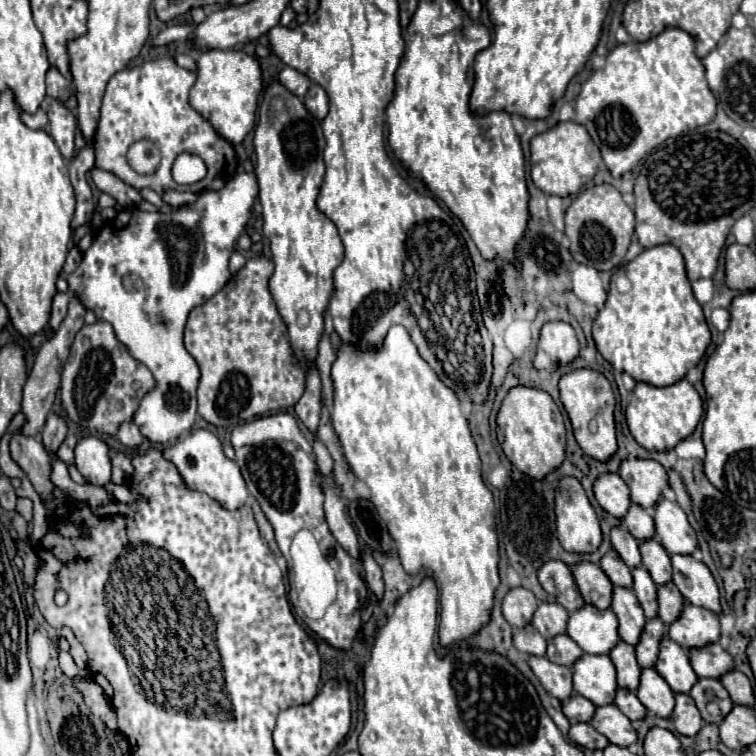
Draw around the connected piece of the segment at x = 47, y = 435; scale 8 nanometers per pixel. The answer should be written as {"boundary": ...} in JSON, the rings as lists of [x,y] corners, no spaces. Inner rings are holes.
{"boundary":[[[49,413],[47,421],[45,421],[45,427],[41,431],[41,441],[43,441],[43,445],[45,445],[45,449],[49,451],[51,457],[55,457],[57,447],[59,447],[59,443],[63,443],[65,435],[67,435],[65,419],[57,413]]]}

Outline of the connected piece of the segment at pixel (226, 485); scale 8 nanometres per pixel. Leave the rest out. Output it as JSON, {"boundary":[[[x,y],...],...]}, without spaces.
{"boundary":[[[197,429],[189,435],[183,435],[177,443],[163,449],[163,455],[171,463],[175,463],[175,467],[183,475],[183,481],[187,483],[187,487],[211,495],[227,509],[239,509],[247,503],[247,487],[245,487],[243,475],[239,471],[239,465],[225,457],[219,439],[211,431]]]}

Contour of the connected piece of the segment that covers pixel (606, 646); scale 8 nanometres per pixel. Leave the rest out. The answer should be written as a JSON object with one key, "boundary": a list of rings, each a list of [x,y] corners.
{"boundary":[[[583,605],[573,611],[567,621],[567,635],[591,655],[601,655],[611,651],[619,641],[617,619],[611,609],[599,611],[591,605]]]}

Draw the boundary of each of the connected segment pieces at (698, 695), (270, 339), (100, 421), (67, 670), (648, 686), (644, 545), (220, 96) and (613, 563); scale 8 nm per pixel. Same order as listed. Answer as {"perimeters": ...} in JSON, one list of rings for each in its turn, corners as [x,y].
{"perimeters":[[[[699,679],[693,685],[693,689],[689,691],[689,695],[693,697],[693,701],[705,721],[709,721],[709,711],[707,711],[709,701],[715,701],[723,715],[727,715],[727,711],[733,707],[731,697],[727,695],[727,689],[719,683],[719,679]]],[[[253,257],[233,275],[233,279],[209,301],[195,307],[185,327],[185,349],[201,369],[197,399],[199,415],[217,427],[235,427],[245,419],[265,415],[271,411],[293,407],[305,391],[305,367],[297,359],[289,341],[287,325],[281,319],[277,305],[269,293],[269,277],[273,275],[273,261],[267,257]]],[[[97,321],[85,325],[75,337],[71,355],[61,373],[61,401],[67,417],[83,431],[115,435],[119,423],[133,419],[139,399],[151,389],[151,383],[155,383],[151,371],[127,353],[127,349],[115,339],[113,327]]],[[[59,651],[59,663],[61,663],[61,669],[63,669],[63,673],[67,675],[67,677],[77,677],[77,675],[81,675],[81,677],[85,677],[85,675],[89,675],[87,673],[87,669],[79,669],[77,665],[75,665],[75,661],[73,661],[73,657],[67,653],[67,651]]],[[[653,667],[641,669],[637,699],[647,707],[647,711],[659,717],[671,717],[671,711],[675,707],[675,693],[671,691],[671,687],[667,687],[667,681],[659,677]]],[[[651,537],[639,543],[639,551],[643,557],[643,567],[649,571],[653,581],[657,585],[671,581],[671,559],[669,553],[663,549],[663,545]]],[[[209,49],[197,59],[197,81],[191,87],[189,103],[231,145],[241,143],[255,127],[257,95],[261,91],[261,67],[255,57],[237,49]]],[[[611,549],[603,555],[601,559],[601,569],[605,571],[605,575],[611,579],[613,585],[619,585],[619,587],[627,587],[631,589],[631,571],[629,567],[623,563],[623,559],[619,559],[617,551]]]]}

